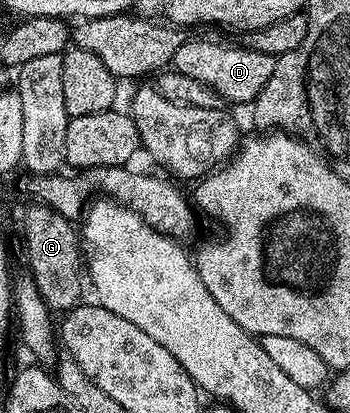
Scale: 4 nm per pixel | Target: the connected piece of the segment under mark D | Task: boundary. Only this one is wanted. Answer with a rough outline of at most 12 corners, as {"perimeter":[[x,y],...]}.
{"perimeter":[[187,38],[173,71],[249,105],[275,57],[218,40]]}

